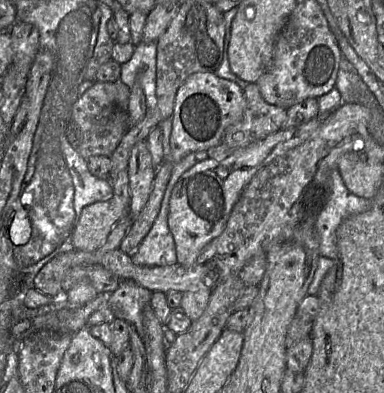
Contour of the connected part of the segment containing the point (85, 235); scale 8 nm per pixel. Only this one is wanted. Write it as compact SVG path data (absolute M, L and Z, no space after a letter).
M114 196L84 207L72 232L74 249L96 251L105 243L117 221L126 214L126 208Z

